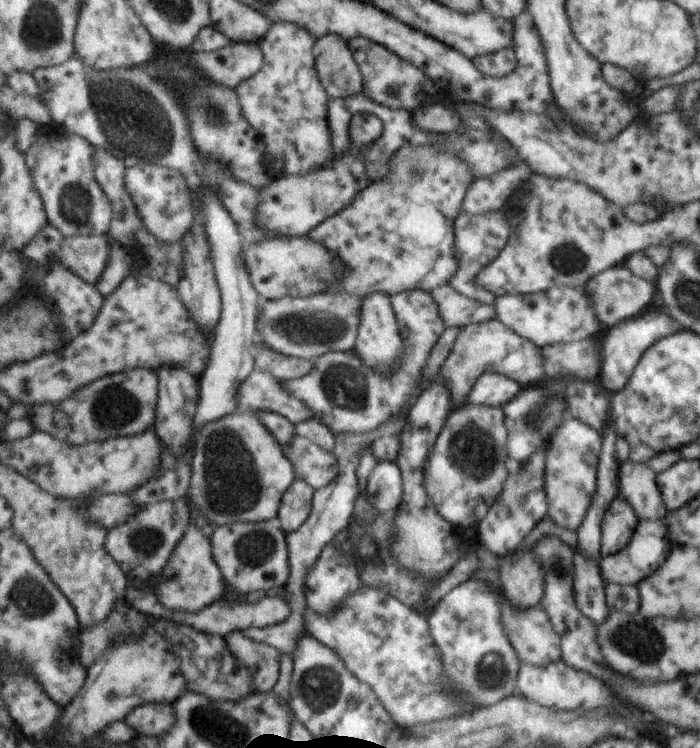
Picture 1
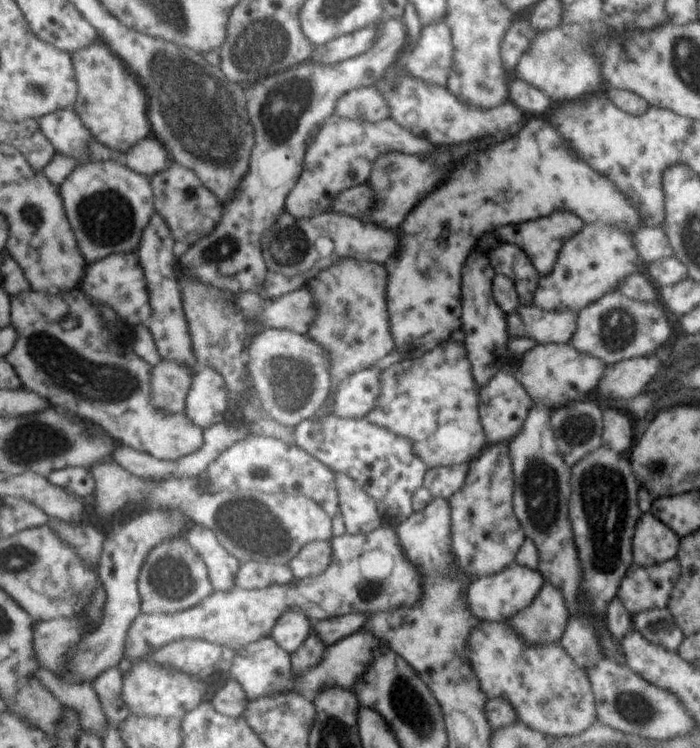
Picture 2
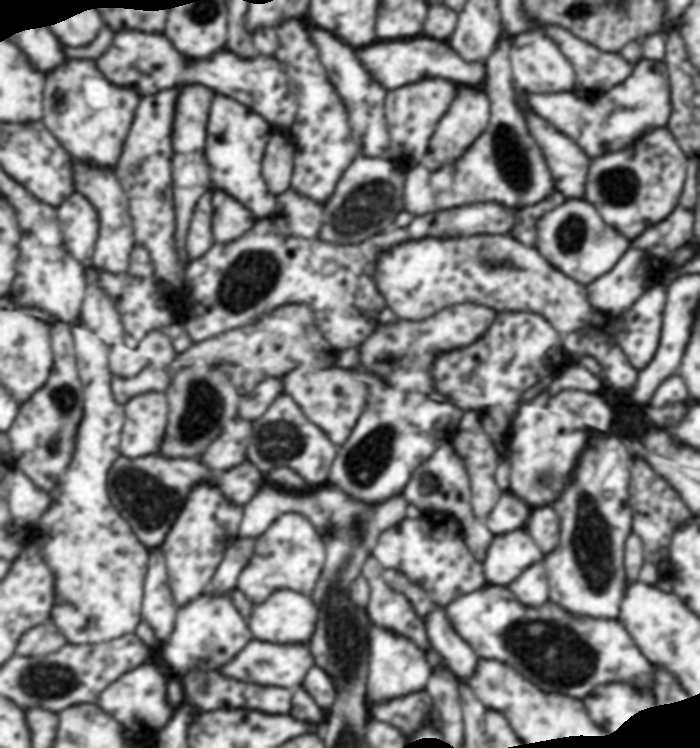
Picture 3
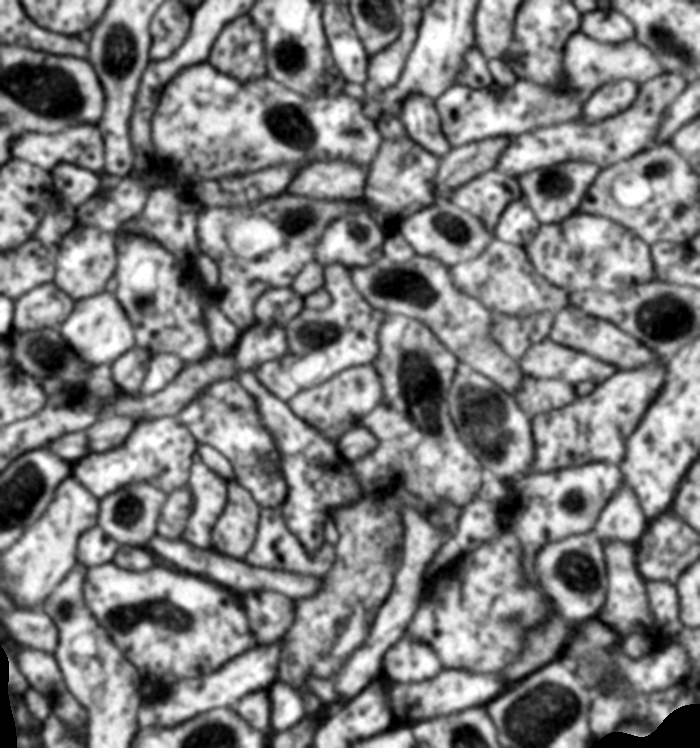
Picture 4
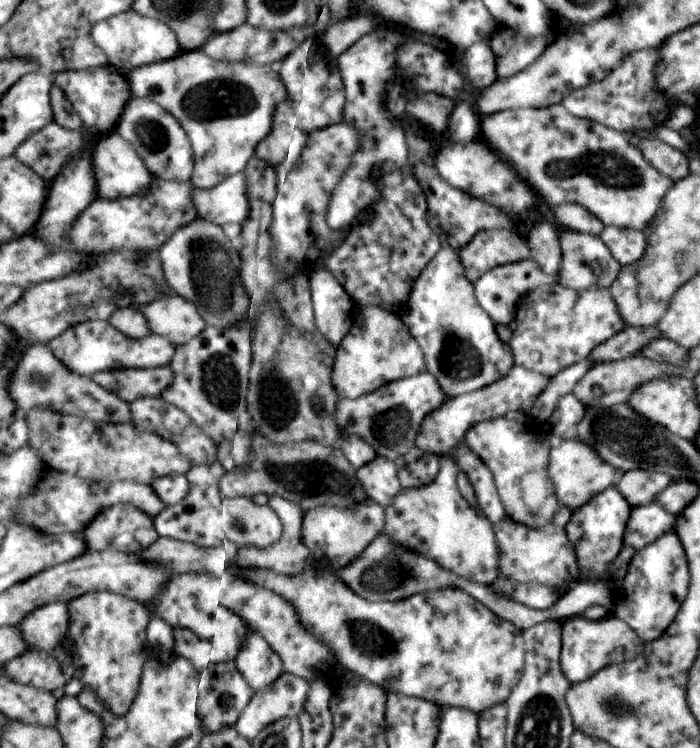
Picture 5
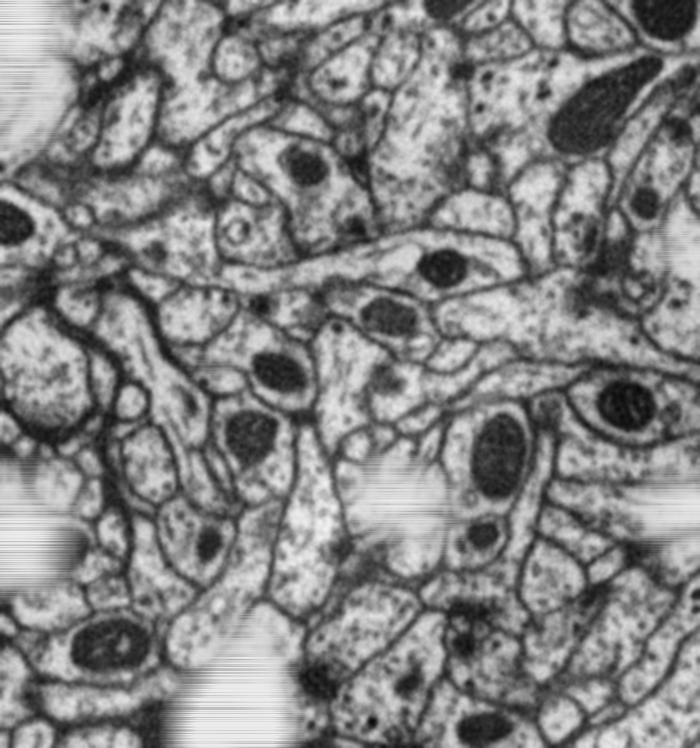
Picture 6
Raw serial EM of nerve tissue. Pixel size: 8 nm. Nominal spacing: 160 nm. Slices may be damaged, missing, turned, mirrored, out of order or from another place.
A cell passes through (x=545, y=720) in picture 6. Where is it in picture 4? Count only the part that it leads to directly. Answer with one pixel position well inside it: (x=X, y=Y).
(x=605, y=24)

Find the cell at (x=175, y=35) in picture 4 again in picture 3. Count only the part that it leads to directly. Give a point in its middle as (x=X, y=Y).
(x=44, y=638)

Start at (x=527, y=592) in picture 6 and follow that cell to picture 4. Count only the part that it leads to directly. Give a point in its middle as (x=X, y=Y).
(x=518, y=225)

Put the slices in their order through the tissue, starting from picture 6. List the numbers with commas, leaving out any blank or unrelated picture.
6, 1, 2, 4, 5, 3

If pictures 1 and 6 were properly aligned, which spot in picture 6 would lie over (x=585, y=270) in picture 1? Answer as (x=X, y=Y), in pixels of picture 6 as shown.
(x=140, y=266)

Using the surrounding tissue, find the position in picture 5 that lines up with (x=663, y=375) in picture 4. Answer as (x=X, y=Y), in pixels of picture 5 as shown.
(x=39, y=323)

